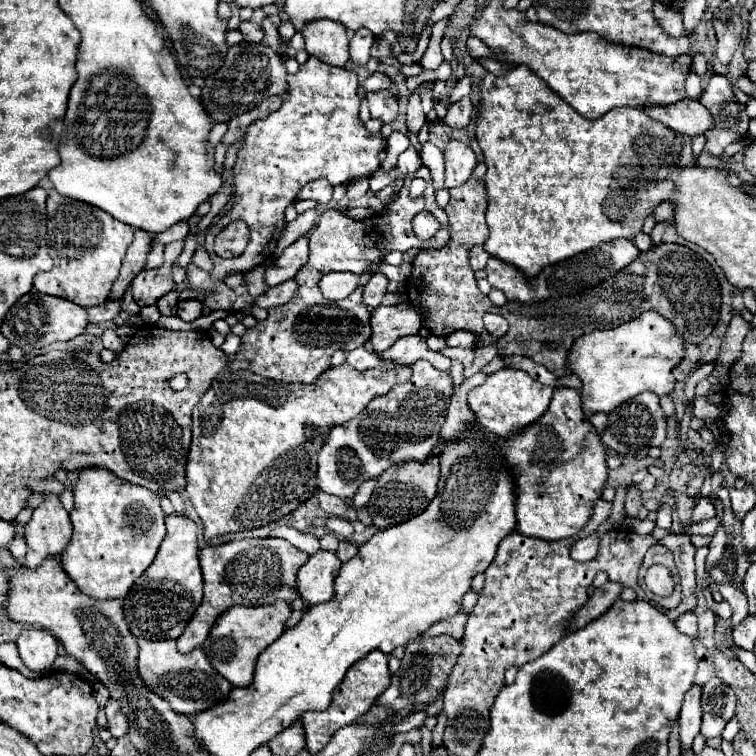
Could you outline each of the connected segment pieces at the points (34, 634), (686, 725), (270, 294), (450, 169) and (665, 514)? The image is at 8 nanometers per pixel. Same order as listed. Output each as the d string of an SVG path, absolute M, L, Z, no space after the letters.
M43 628L23 630L17 640L17 646L19 646L21 660L33 672L49 670L57 658L57 650L59 650L57 638L49 630L43 630Z
M693 684L683 700L683 708L679 714L679 740L683 748L691 748L693 738L701 728L701 686Z
M289 280L289 282L285 282L285 284L279 284L279 286L269 288L265 294L257 296L257 298L253 300L253 304L269 310L269 308L273 308L273 306L281 306L281 304L289 302L295 292L297 292L297 282L295 282L295 280Z
M449 140L445 148L445 188L457 188L469 180L477 166L477 158L469 144Z
M661 504L661 508L659 508L659 512L657 512L657 526L659 528L663 528L663 530L669 530L669 526L671 526L671 506L669 504Z

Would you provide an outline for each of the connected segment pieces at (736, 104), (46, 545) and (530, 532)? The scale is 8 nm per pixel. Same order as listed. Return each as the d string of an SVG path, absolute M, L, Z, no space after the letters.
M711 76L707 88L703 90L701 104L713 114L715 120L713 132L705 134L705 150L721 158L727 144L747 134L749 116L745 112L745 106L737 100L737 94L727 76Z
M43 492L43 502L33 510L25 524L23 538L27 542L25 566L37 568L45 556L59 558L65 544L71 540L69 512L63 508L59 494Z
M555 388L545 416L541 416L525 436L501 440L499 448L505 452L515 476L517 530L521 534L543 540L561 540L585 528L597 498L601 498L609 468L605 462L605 446L581 408L579 390Z

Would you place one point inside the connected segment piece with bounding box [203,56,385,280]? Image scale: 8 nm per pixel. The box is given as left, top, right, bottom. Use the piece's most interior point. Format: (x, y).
(317, 133)

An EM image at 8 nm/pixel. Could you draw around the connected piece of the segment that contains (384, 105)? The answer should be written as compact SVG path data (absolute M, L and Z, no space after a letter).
M377 90L367 94L367 104L371 110L371 118L377 118L385 124L391 124L397 118L397 100L391 90Z

